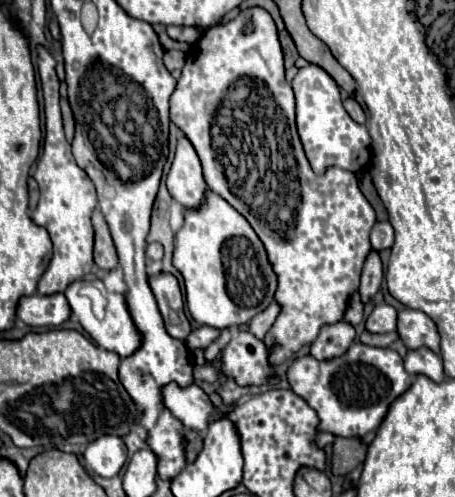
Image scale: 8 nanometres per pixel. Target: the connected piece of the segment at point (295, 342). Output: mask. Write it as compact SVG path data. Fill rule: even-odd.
M247 8L229 24L207 30L207 34L193 44L183 66L183 76L179 78L177 88L171 96L171 122L177 124L177 128L189 138L195 152L199 154L209 190L217 192L237 212L241 212L267 248L269 262L273 264L273 270L279 278L275 300L281 304L283 310L273 328L267 332L265 342L271 348L269 362L273 366L279 366L281 362L291 358L301 346L311 344L325 324L335 324L343 320L347 300L359 288L361 268L367 254L371 252L369 232L375 224L375 212L361 194L353 172L329 168L325 176L317 176L311 170L295 128L295 98L291 84L285 80L283 52L277 38L277 28L269 12L265 12L263 8ZM265 88L269 88L275 102L283 110L285 126L289 130L289 140L279 142L279 146L275 146L273 140L269 142L265 138L267 132L273 138L271 122L275 110L273 104L267 104L271 100L267 98L267 94L263 94Z

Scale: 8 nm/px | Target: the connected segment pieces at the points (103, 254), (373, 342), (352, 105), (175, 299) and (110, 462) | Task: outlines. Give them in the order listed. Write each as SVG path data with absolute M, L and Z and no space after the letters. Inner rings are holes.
M99 210L93 212L93 228L95 228L95 252L93 252L95 264L101 270L109 272L117 266L117 252L115 252L115 244L111 240L107 222L103 220L103 214Z
M363 330L363 334L359 336L361 338L361 342L363 344L367 344L367 346L389 346L393 340L397 340L399 336L397 336L397 332L389 332L389 334L371 334L371 332L367 332L367 330Z
M347 98L347 100L345 100L345 110L347 110L347 114L349 114L349 116L351 116L355 122L365 124L367 116L365 116L365 112L363 112L361 104L359 104L355 98Z
M159 272L155 276L149 276L149 286L163 314L167 332L177 340L185 340L191 332L191 324L183 310L183 294L177 278L169 272Z
M99 436L99 440L87 444L83 458L95 474L111 478L123 468L127 460L127 448L119 436Z

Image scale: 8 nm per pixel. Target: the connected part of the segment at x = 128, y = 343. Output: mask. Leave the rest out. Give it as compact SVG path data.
M75 280L75 282L71 282L69 288L65 290L65 296L67 296L69 304L71 304L73 314L77 314L77 318L79 318L81 326L85 328L85 332L89 332L89 336L91 336L101 348L111 350L111 352L117 352L121 358L131 356L131 354L139 348L139 344L141 344L141 334L137 332L137 328L135 328L135 324L133 324L133 320L131 320L131 314L127 312L127 306L125 306L125 298L123 298L123 294L107 292L107 288L103 286L103 282L93 282L93 286L99 288L101 294L107 298L105 318L99 320L99 318L95 318L93 312L91 312L91 302L89 302L89 298L85 298L85 296L79 294L79 288L83 288L85 284L87 284L87 282L83 282L83 280Z

